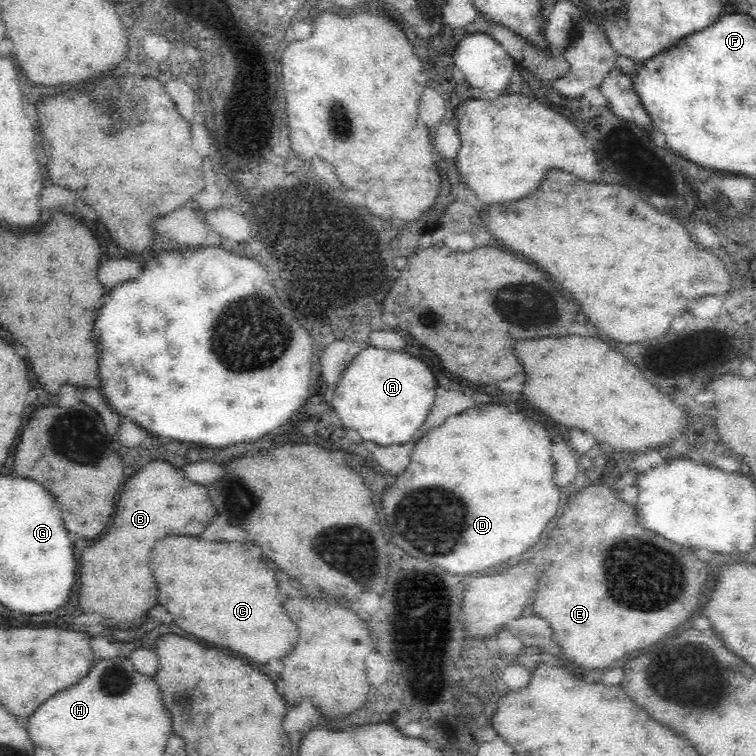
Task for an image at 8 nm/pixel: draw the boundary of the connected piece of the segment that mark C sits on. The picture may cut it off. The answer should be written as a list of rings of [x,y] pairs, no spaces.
[[[180,534],[166,536],[150,550],[150,570],[160,592],[158,604],[164,606],[184,630],[202,640],[228,646],[230,650],[236,650],[260,664],[270,658],[280,658],[286,650],[290,650],[290,646],[294,646],[294,638],[298,638],[298,634],[294,622],[290,622],[286,610],[280,606],[275,568],[268,561],[264,564],[258,558],[260,555],[256,550],[240,542],[208,542],[200,536]]]

